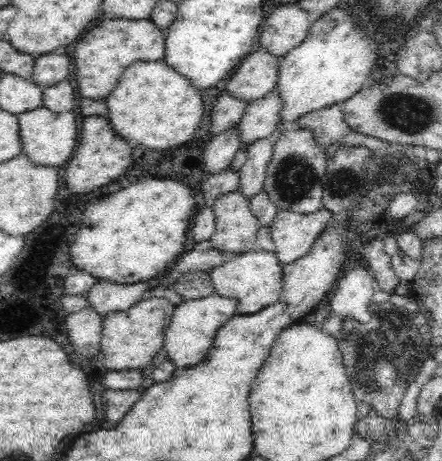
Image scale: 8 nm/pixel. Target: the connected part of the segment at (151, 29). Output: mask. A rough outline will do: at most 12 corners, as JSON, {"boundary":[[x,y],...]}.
{"boundary":[[151,16],[102,17],[74,50],[82,97],[105,99],[133,61],[161,60]]}

